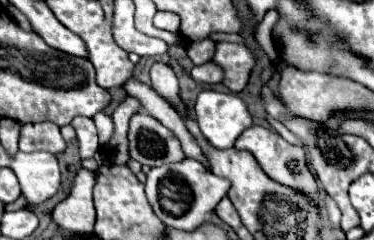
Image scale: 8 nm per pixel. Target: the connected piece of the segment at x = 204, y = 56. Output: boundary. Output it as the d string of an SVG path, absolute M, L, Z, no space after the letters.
M206 38L190 42L187 46L187 55L194 65L201 65L212 60L215 53L215 42Z

